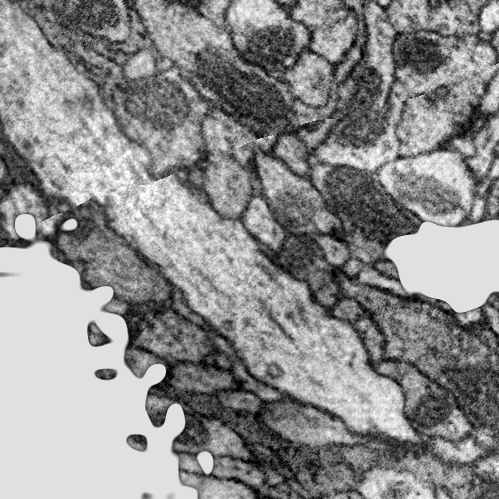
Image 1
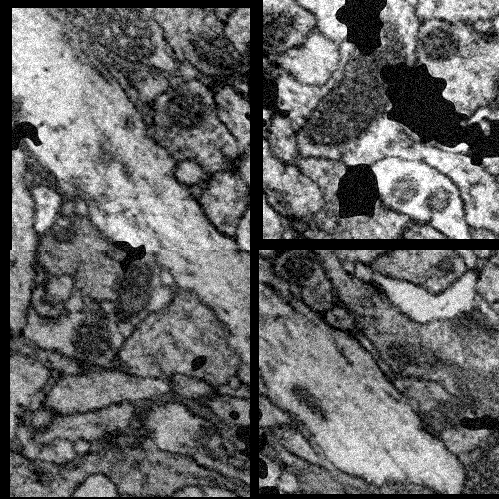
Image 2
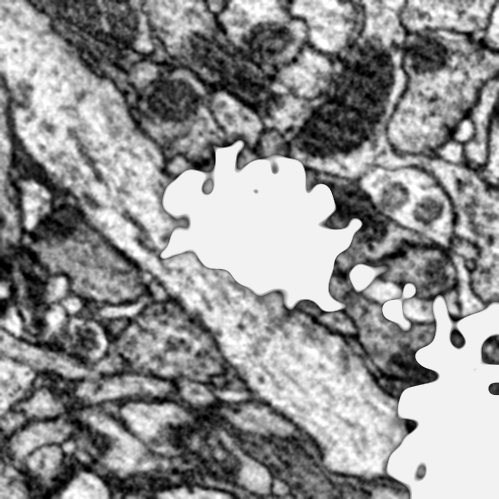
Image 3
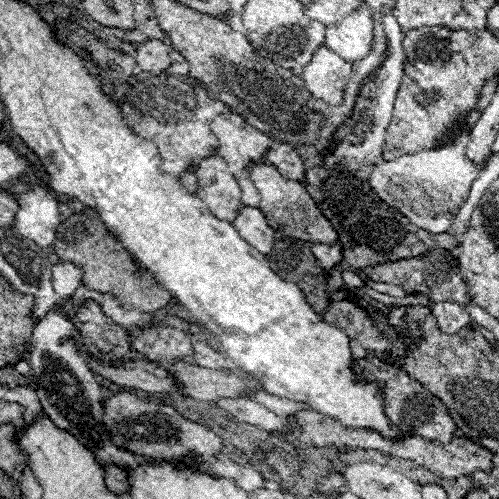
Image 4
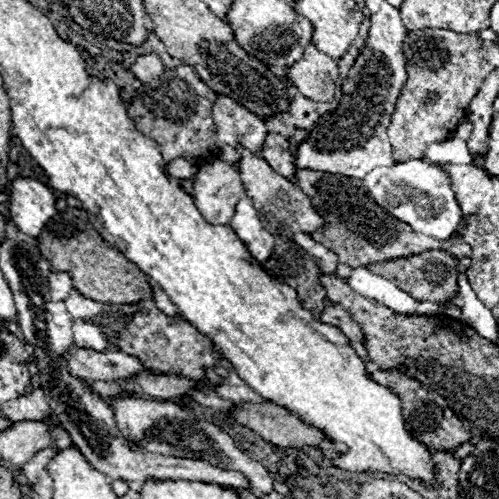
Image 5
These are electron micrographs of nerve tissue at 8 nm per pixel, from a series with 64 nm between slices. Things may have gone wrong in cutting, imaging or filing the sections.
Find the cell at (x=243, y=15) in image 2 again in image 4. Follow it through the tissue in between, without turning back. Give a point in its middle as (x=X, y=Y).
(x=279, y=30)

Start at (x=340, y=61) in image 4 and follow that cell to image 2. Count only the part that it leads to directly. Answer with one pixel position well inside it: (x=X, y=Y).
(x=315, y=64)

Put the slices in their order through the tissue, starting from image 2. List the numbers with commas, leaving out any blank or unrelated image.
2, 3, 5, 1, 4

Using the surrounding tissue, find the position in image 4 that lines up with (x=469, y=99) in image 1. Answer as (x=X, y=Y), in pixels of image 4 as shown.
(x=459, y=103)

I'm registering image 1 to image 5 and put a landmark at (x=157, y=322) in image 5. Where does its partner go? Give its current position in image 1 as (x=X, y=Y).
(x=167, y=318)

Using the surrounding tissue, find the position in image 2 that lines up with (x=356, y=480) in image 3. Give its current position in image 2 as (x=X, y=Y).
(x=365, y=475)

